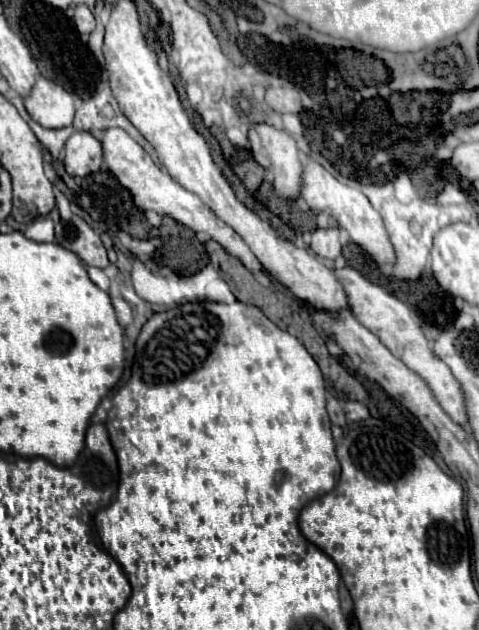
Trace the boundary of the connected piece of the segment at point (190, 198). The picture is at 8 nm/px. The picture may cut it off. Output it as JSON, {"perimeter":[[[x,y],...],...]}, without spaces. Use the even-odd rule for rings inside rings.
{"perimeter":[[[109,128],[109,130],[103,132],[101,142],[103,142],[103,154],[105,154],[105,164],[109,166],[109,172],[133,194],[135,204],[143,210],[152,228],[158,228],[161,225],[162,216],[169,216],[175,222],[191,228],[193,232],[205,232],[205,234],[209,234],[231,256],[239,258],[247,270],[251,270],[255,274],[257,272],[265,274],[265,268],[255,258],[255,254],[249,250],[249,246],[243,242],[243,238],[233,228],[229,228],[221,218],[217,218],[217,214],[207,204],[203,204],[197,194],[185,190],[183,186],[179,186],[165,170],[161,170],[151,160],[151,156],[125,130],[121,130],[121,128]],[[158,214],[161,214],[161,218]]]}

